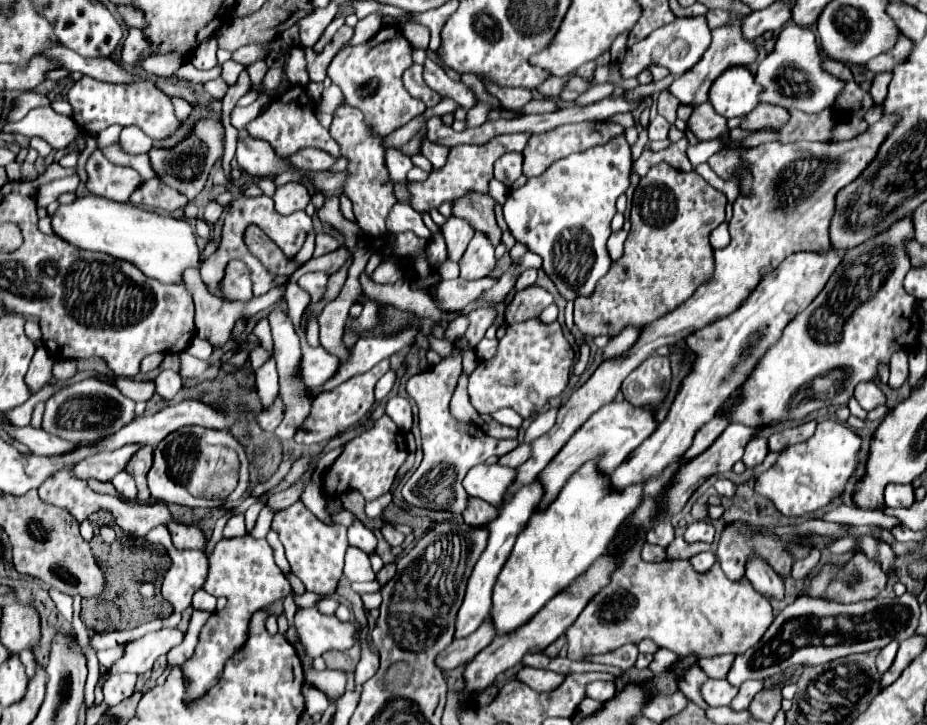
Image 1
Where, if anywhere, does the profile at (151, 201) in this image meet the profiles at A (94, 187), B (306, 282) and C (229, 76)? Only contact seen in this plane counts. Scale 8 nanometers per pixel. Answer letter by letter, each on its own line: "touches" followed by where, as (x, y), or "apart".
A: touches (135, 190)
B: apart
C: apart

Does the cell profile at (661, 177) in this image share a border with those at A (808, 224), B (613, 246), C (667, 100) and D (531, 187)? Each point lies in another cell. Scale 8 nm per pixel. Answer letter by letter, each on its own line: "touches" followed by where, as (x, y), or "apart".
A: touches (690, 296)
B: touches (623, 248)
C: apart
D: touches (596, 284)

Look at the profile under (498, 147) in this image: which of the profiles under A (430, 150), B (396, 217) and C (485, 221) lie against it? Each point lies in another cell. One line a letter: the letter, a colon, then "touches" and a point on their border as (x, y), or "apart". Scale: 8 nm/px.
A: touches (445, 161)
B: touches (413, 208)
C: touches (470, 194)

